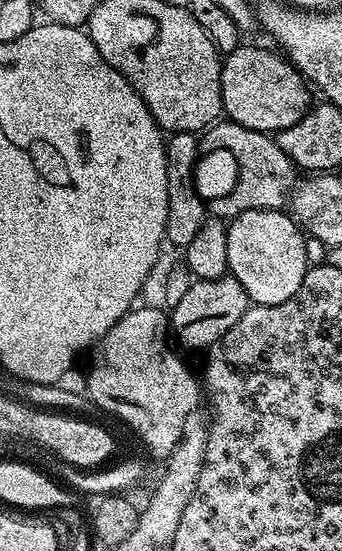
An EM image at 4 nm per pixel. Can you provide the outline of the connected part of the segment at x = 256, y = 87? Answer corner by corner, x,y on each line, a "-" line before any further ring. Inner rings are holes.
240,45
223,58
222,109
229,122
239,123
248,129
277,133
296,125
296,121
303,119
310,110
311,88
307,80
302,78
302,72
295,69
285,54
274,51

